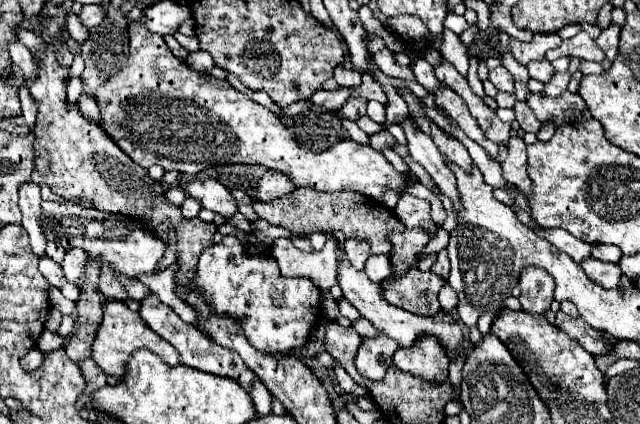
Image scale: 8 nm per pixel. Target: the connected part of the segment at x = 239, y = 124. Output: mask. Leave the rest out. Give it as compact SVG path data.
M145 19L129 23L129 41L131 55L127 65L119 71L117 77L111 77L109 83L97 89L95 101L101 111L103 129L115 139L115 143L141 167L161 165L165 171L179 171L197 175L209 165L225 163L243 163L243 165L263 165L271 171L279 171L289 177L295 187L311 187L315 191L339 191L351 189L359 191L375 201L381 201L387 191L403 195L409 181L415 179L413 173L399 173L385 155L373 151L369 145L359 145L351 139L343 139L323 153L313 153L301 149L291 137L289 129L271 113L267 107L255 103L245 93L231 87L225 79L193 71L183 59L177 59L167 47L161 35L147 31Z

